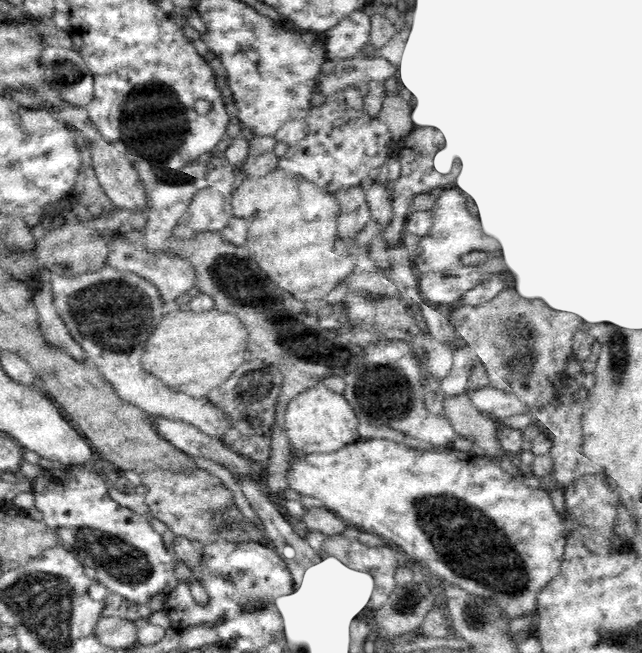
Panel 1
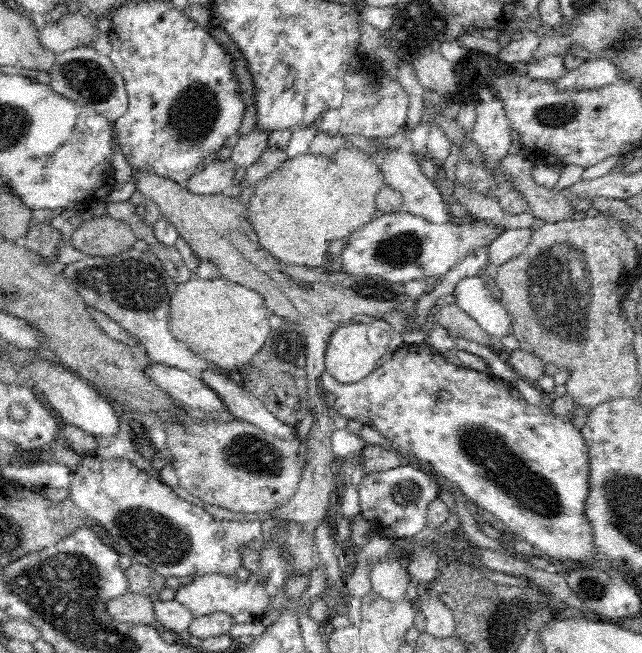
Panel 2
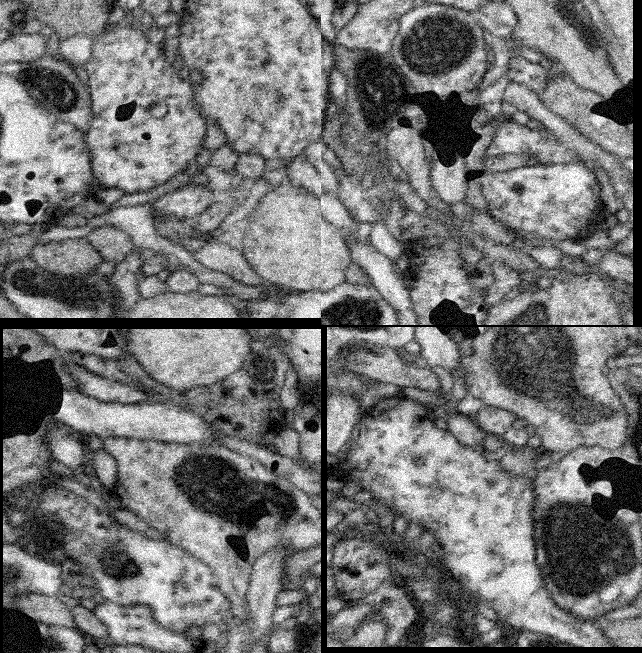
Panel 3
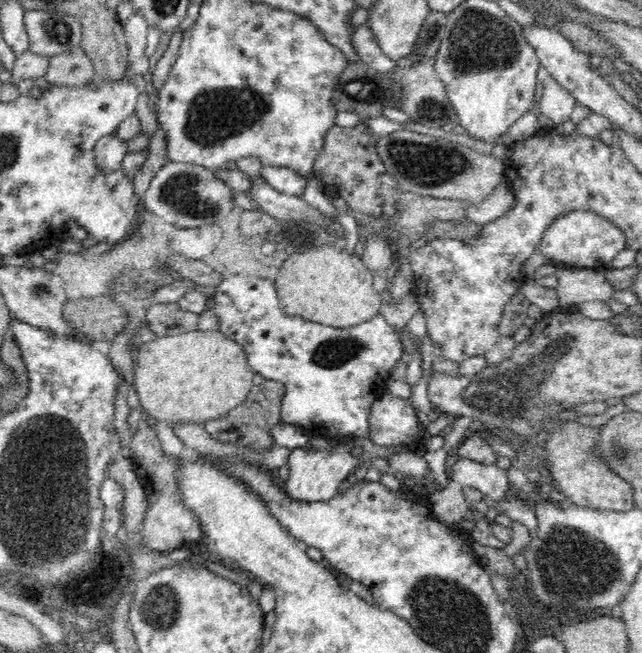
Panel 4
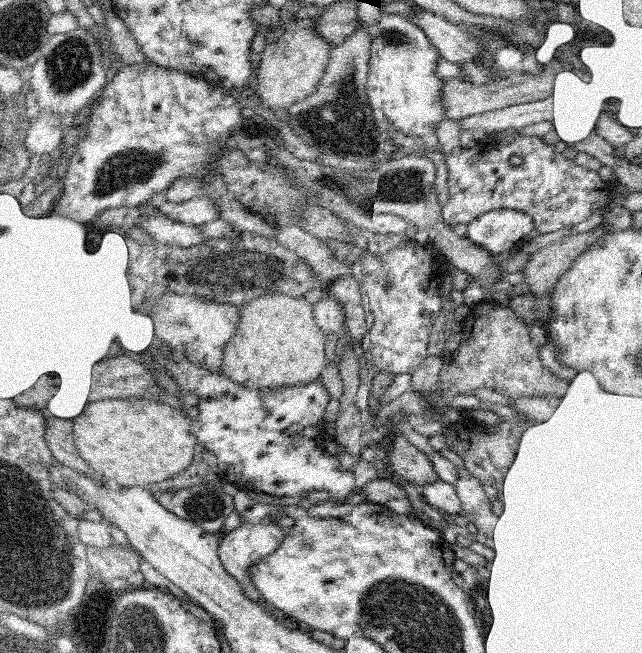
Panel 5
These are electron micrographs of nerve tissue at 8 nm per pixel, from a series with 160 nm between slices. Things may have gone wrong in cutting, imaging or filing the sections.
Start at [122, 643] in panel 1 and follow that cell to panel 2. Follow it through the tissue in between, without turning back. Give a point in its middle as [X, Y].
[140, 611]

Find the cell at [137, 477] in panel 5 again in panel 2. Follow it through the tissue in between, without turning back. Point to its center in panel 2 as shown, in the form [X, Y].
[224, 322]

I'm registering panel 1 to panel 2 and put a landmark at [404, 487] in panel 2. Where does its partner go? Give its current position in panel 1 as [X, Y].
[373, 567]

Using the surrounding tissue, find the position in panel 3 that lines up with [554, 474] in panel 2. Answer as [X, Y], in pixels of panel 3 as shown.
[515, 524]

